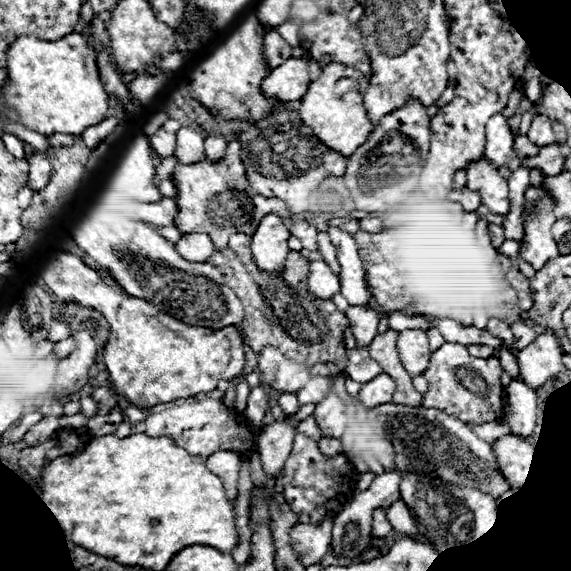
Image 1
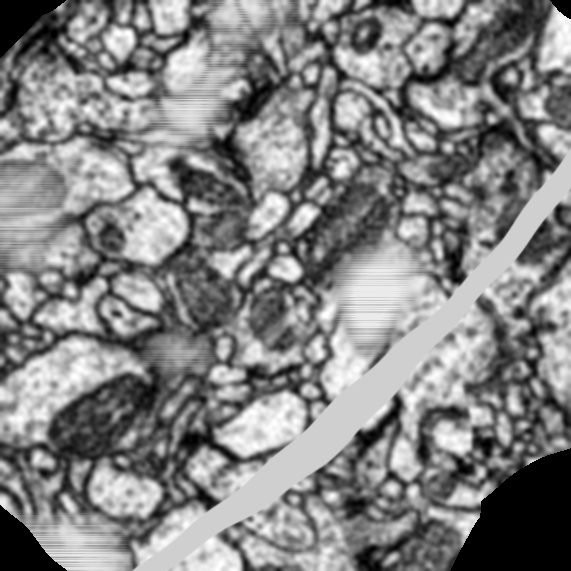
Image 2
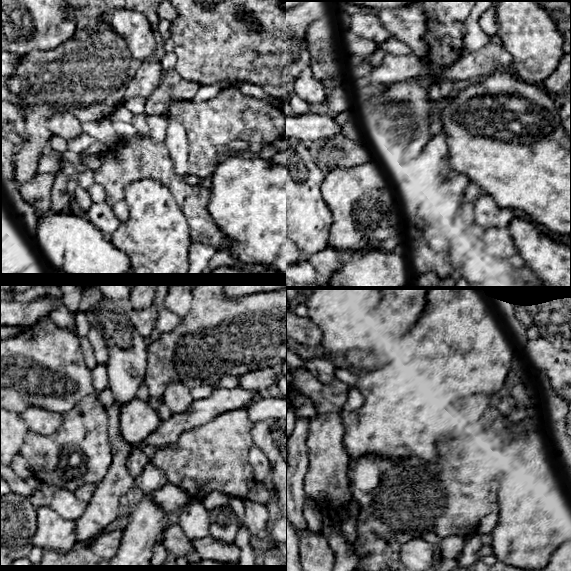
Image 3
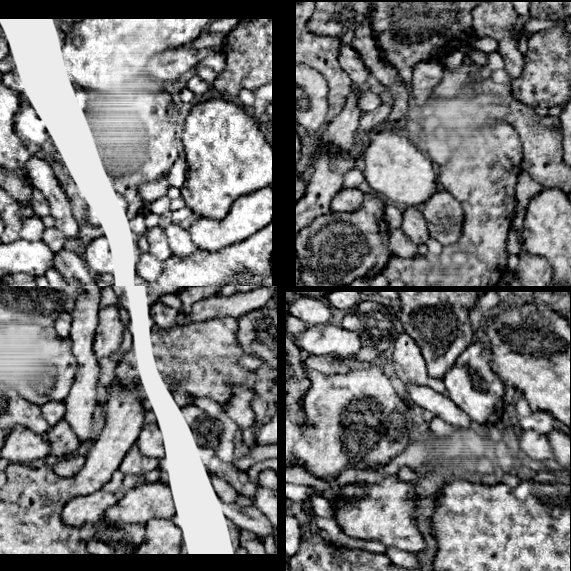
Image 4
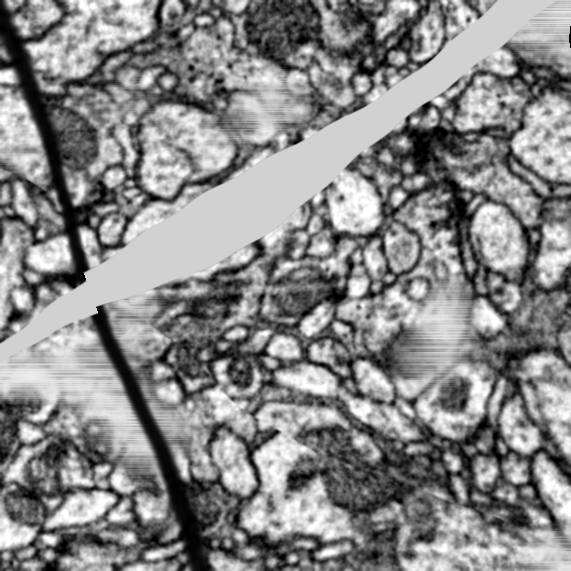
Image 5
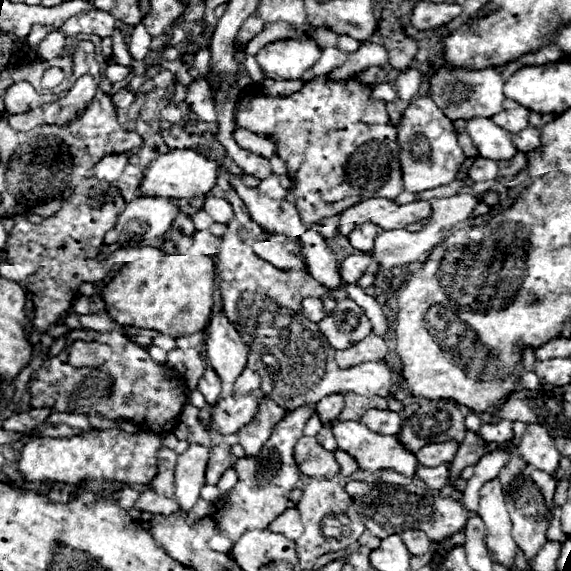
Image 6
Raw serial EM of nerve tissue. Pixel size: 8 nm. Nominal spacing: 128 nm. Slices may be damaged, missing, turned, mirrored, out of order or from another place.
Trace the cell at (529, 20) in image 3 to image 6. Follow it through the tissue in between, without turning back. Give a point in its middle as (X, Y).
(282, 59)

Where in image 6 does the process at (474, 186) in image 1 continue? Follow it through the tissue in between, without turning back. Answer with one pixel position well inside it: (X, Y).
(502, 548)

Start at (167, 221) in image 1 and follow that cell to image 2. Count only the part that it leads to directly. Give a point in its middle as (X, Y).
(310, 392)

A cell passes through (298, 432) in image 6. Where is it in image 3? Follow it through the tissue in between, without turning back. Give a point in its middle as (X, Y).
(43, 367)

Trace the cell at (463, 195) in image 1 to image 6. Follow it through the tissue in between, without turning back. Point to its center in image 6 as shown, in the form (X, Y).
(297, 366)

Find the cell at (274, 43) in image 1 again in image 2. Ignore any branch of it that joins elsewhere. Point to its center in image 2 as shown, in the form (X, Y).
(123, 323)

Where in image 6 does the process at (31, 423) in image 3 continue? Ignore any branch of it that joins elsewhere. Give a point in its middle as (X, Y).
(289, 524)

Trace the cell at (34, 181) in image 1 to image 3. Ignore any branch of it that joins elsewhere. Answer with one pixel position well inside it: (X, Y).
(177, 143)

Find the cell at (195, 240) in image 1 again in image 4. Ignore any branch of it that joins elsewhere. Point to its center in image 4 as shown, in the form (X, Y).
(349, 200)

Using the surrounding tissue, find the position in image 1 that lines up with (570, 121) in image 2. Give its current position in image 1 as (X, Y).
(330, 547)

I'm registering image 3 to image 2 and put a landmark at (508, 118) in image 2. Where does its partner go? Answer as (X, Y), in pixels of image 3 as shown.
(47, 298)

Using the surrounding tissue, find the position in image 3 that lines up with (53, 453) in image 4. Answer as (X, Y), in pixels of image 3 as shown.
(87, 537)

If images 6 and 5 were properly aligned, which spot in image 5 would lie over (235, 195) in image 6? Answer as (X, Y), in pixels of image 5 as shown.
(342, 247)

